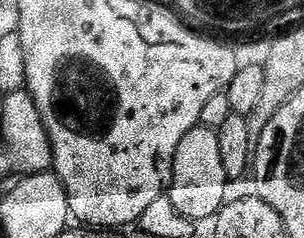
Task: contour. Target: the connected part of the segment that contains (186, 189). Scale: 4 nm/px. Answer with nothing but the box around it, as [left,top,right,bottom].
[169,126,229,222]

